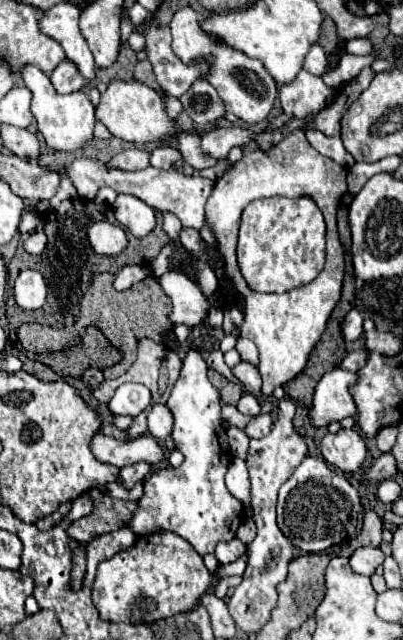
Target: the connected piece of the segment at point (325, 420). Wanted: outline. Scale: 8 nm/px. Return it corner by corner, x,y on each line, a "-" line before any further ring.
335,368
319,380
313,396
313,408
309,410
315,426
329,426
331,422
343,420
347,416
357,416
357,406
349,392
355,382
357,372
343,368

